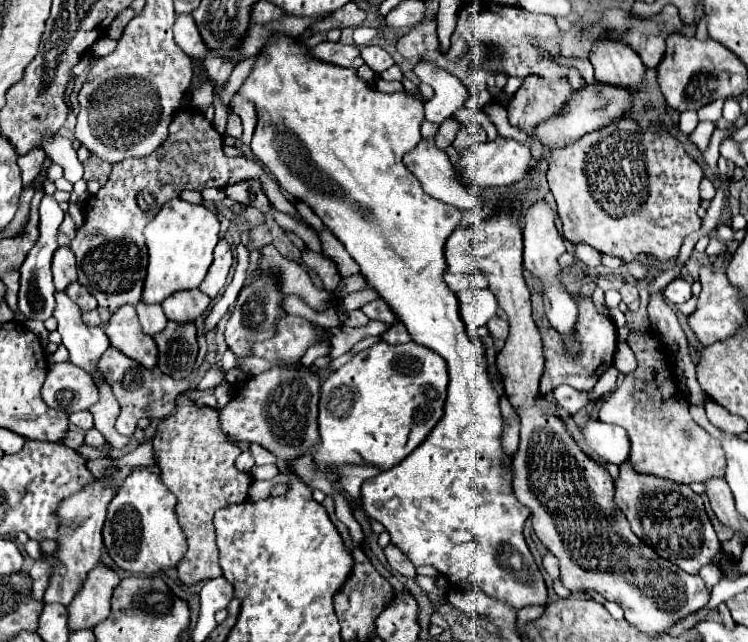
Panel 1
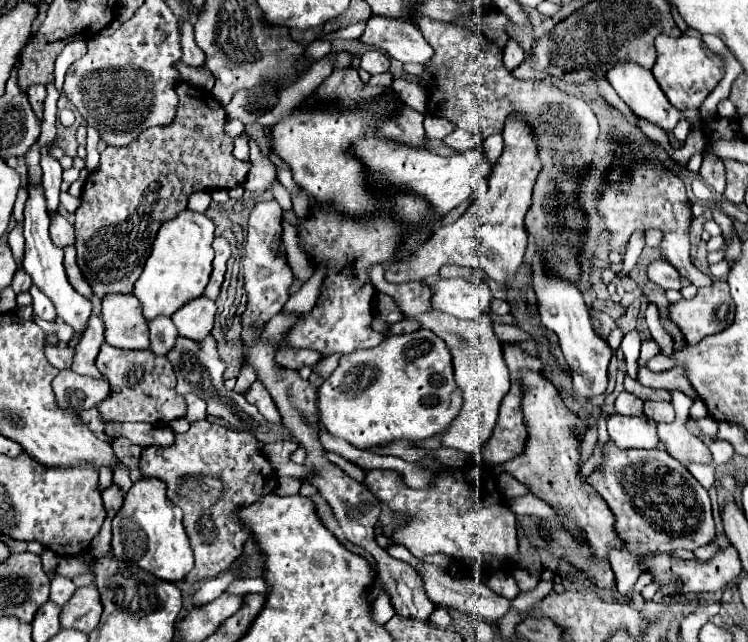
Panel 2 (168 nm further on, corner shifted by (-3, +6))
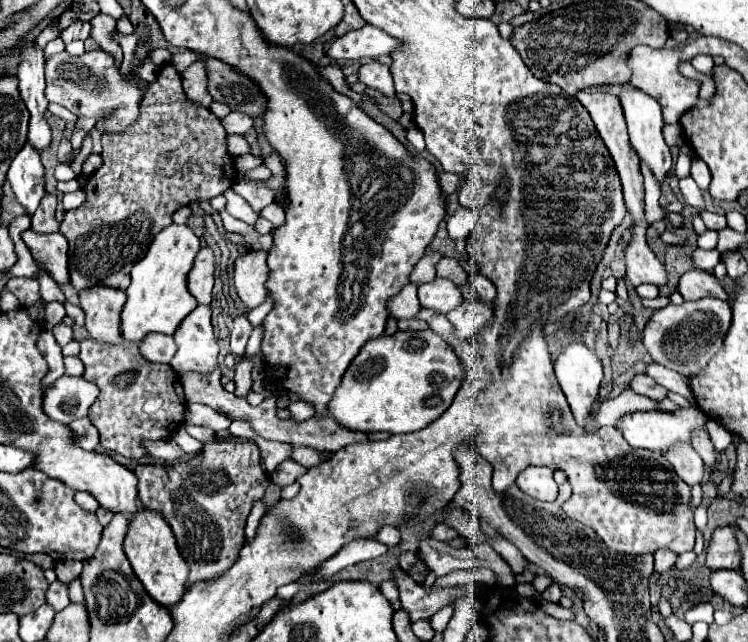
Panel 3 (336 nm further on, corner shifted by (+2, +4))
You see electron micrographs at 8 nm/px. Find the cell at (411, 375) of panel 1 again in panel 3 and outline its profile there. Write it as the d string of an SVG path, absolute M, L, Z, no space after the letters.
M431 329L381 335L361 347L333 393L327 411L349 431L415 433L439 419L463 383L463 363Z

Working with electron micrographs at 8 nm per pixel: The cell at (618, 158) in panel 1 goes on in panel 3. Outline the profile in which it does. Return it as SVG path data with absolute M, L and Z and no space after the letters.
M699 269L687 271L687 273L681 275L679 293L683 295L685 301L701 299L701 297L707 297L707 295L713 295L713 297L719 297L719 299L729 299L729 295L723 291L719 281L711 273L705 273L705 271L699 271Z

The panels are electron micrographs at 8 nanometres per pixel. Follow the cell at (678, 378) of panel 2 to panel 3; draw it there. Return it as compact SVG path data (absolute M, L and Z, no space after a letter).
M638 374L633 377L633 381L631 381L631 389L633 389L635 393L639 393L639 395L645 395L645 397L649 397L649 399L657 399L657 401L665 399L667 393L669 393L663 385L659 385L655 379L651 379L649 375L645 374Z

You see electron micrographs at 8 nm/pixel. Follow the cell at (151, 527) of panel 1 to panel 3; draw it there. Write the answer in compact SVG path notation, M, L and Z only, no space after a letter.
M145 507L133 515L129 521L125 541L123 541L123 551L133 567L133 573L137 579L143 583L145 591L161 605L175 605L181 601L183 593L187 591L187 563L179 555L175 535L171 527L167 527L167 521L163 515L155 511L147 511Z

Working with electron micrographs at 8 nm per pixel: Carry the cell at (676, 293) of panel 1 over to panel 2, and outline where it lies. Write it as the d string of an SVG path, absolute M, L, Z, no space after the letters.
M656 259L648 265L646 275L652 283L660 285L662 289L682 289L680 285L680 275L678 271L666 261L666 259Z

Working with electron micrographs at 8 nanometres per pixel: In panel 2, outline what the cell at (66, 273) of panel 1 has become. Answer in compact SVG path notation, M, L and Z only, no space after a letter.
M50 213L50 237L56 247L74 243L74 227L60 213Z

